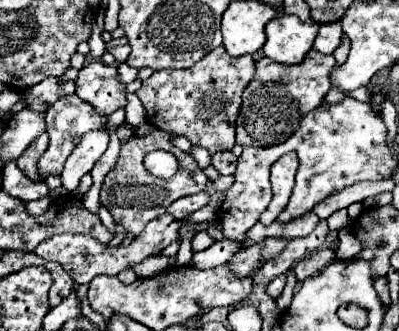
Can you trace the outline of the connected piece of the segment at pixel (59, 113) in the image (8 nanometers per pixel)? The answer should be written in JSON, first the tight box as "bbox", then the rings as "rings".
{"bbox":[37,94,107,180],"rings":[[[71,94],[71,96],[63,96],[59,98],[45,114],[45,122],[47,122],[47,134],[49,134],[49,148],[45,150],[45,154],[39,158],[37,168],[39,168],[39,176],[45,180],[51,174],[61,174],[63,164],[67,160],[67,156],[71,154],[73,146],[81,140],[81,136],[85,132],[89,132],[91,128],[107,128],[107,118],[101,118],[93,112],[93,106],[83,102],[79,96]]]}

